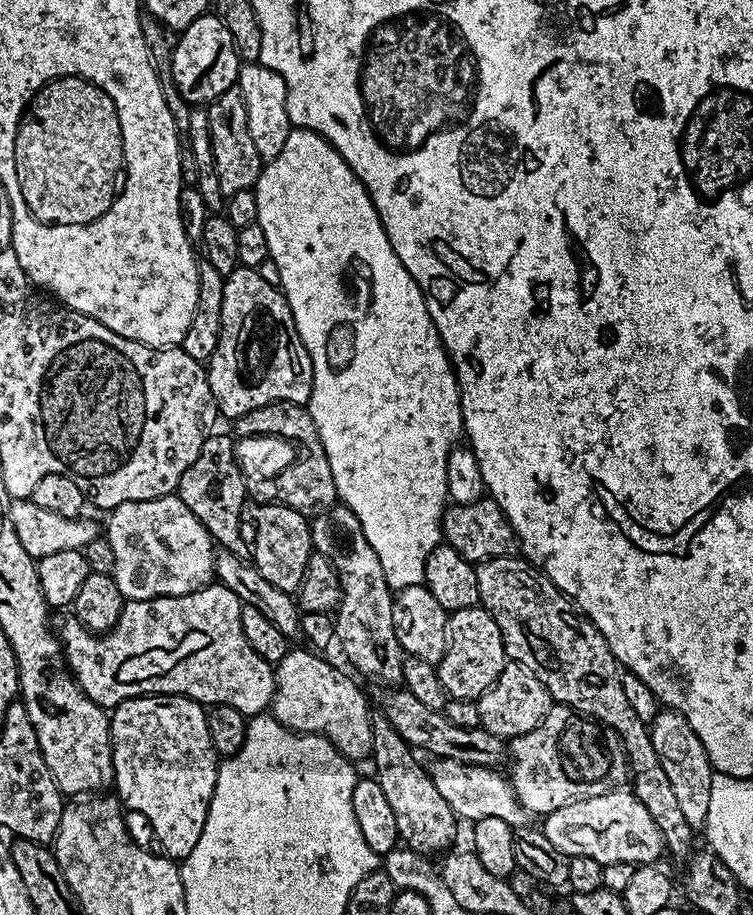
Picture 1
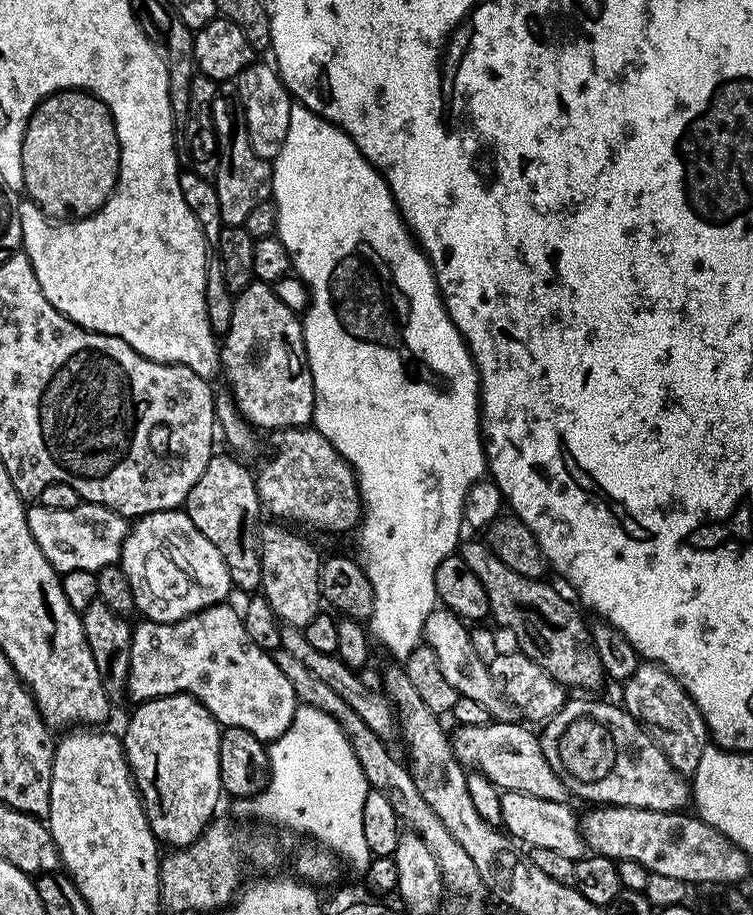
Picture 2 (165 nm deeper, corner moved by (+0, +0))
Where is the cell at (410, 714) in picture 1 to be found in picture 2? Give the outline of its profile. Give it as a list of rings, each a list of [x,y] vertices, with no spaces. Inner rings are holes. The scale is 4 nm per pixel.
[[[493,722],[486,726],[457,727],[451,733],[452,752],[456,761],[465,769],[482,773],[490,783],[504,792],[534,794],[534,798],[546,798],[550,802],[568,804],[567,786],[554,774],[554,766],[546,760],[540,745],[540,737],[527,723]]]

